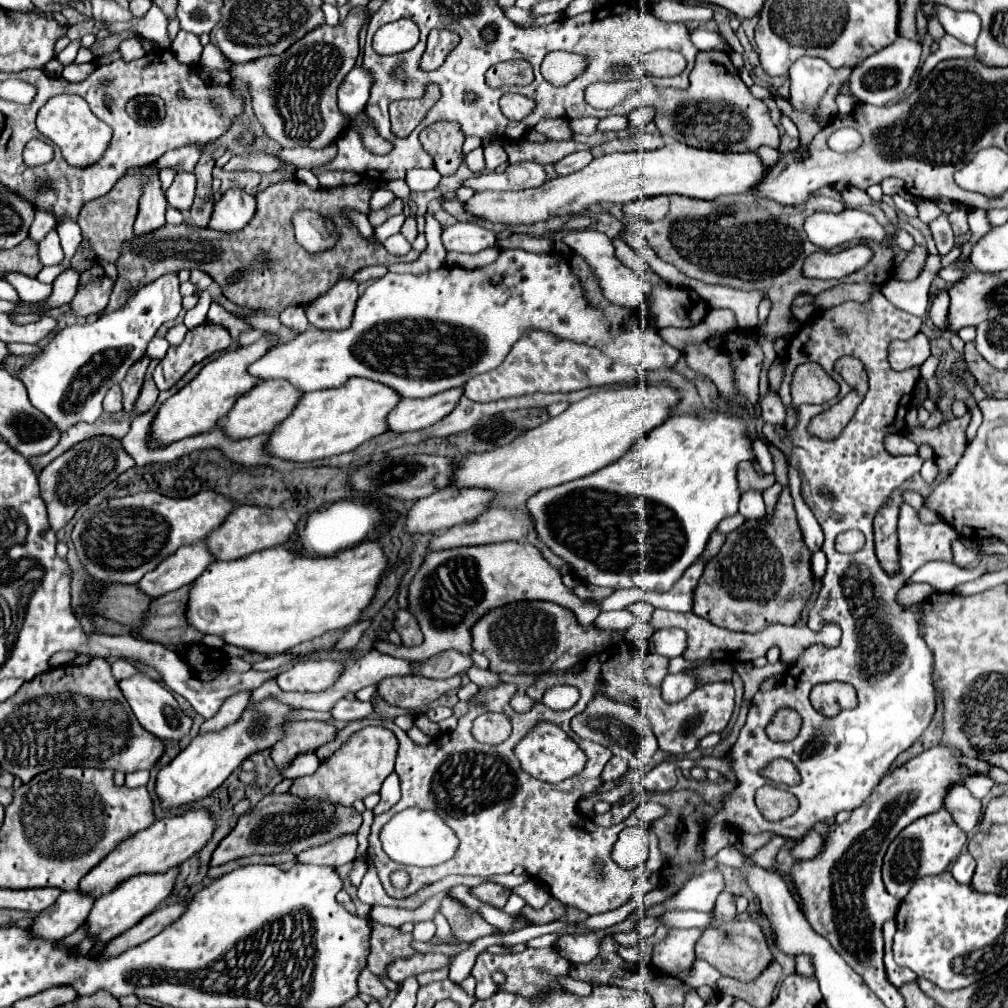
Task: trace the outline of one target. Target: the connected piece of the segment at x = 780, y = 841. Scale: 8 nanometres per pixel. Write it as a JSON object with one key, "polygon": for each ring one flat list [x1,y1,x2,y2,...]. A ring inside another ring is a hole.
{"polygon":[[773,836,765,846,761,846,759,850,755,850,753,854,749,854,747,858,753,860,753,864,761,866,761,868,773,868,775,866,775,854,781,850,781,846,787,842,787,838,783,836]]}

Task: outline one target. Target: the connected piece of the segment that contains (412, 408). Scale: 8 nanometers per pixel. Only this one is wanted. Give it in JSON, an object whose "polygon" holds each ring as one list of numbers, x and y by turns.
{"polygon":[[453,388,431,398,419,398,419,400,401,398,399,404,385,418,387,430,401,434,401,432,427,428,437,420,445,418,451,412,451,408,455,408,461,394,463,388]]}

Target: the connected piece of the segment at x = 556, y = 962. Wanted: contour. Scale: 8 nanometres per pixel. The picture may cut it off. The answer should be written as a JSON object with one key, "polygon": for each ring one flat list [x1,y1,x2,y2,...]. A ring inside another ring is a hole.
{"polygon":[[525,948,519,954,489,954,489,952,481,952,477,956,477,962,473,966,473,976,477,978,477,998,491,998,493,994,497,994,499,990,503,992,513,992,519,996,541,996,553,988,561,988,555,980,547,980,547,972,549,974,567,974,569,970,569,960,565,960,563,956,559,956,553,948],[493,972,503,972,505,974,505,982,497,984,493,982]]}

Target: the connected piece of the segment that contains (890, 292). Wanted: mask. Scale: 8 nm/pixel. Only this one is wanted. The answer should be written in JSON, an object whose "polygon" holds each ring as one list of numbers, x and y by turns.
{"polygon":[[929,254,921,274,915,280,905,282,905,280,893,278,891,282,887,282,881,288,881,292,897,308,901,308,901,310,905,310,909,314,915,314,915,316,923,316,927,306,929,306,931,280,937,276,939,270,941,270,941,254,933,254,933,256]]}

